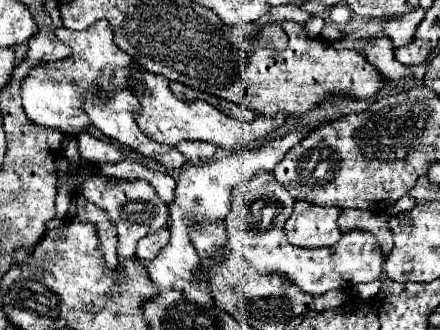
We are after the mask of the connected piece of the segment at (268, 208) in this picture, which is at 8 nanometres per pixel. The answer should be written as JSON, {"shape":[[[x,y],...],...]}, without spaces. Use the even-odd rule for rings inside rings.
{"shape":[[[261,170],[245,186],[233,190],[231,214],[225,220],[229,248],[241,254],[261,274],[281,272],[307,294],[325,294],[335,288],[353,288],[361,282],[373,282],[381,274],[383,256],[375,246],[371,232],[353,230],[329,248],[297,248],[285,240],[285,220],[293,212],[293,196],[277,182],[271,172]]]}

